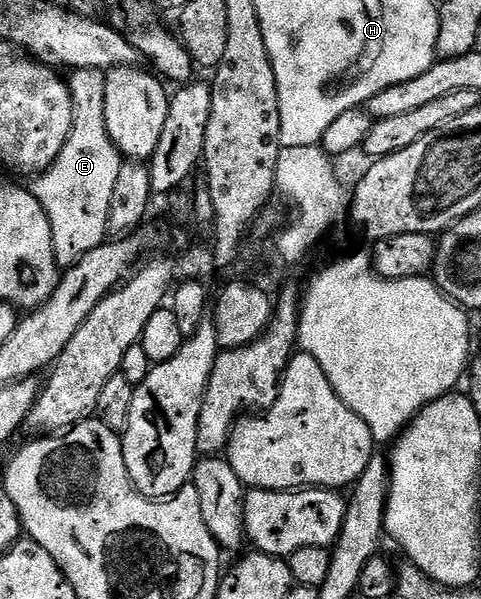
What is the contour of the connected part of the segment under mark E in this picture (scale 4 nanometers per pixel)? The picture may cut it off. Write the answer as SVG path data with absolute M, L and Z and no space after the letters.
M79 68L67 78L73 97L74 120L58 158L32 179L33 195L51 220L51 236L61 268L74 266L87 252L99 248L109 234L109 213L119 180L123 155L107 132L105 71Z

